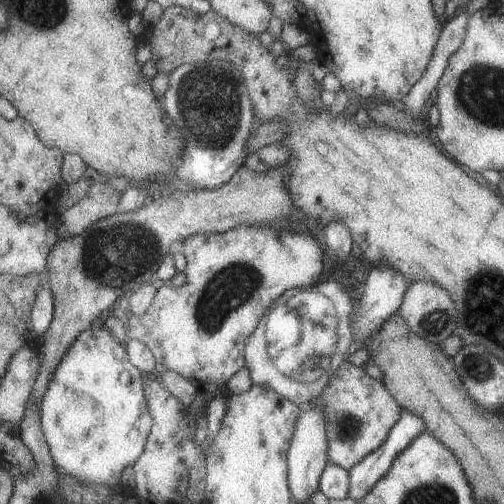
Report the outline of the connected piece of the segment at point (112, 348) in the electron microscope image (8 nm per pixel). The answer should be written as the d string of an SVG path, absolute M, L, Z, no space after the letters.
M89 327L77 334L75 340L71 343L71 346L67 348L67 352L61 356L57 368L53 370L53 374L51 374L51 378L49 378L49 382L47 382L47 388L45 388L43 396L41 396L41 400L39 400L41 430L53 464L55 464L55 468L57 468L59 472L63 472L65 476L75 478L78 482L85 482L85 484L97 484L97 486L107 486L107 488L113 489L119 487L119 477L121 474L128 471L126 466L133 464L133 462L137 460L137 456L141 454L141 451L145 446L147 435L153 424L143 394L142 382L144 377L145 375L129 362L123 343L121 343L107 328Z

